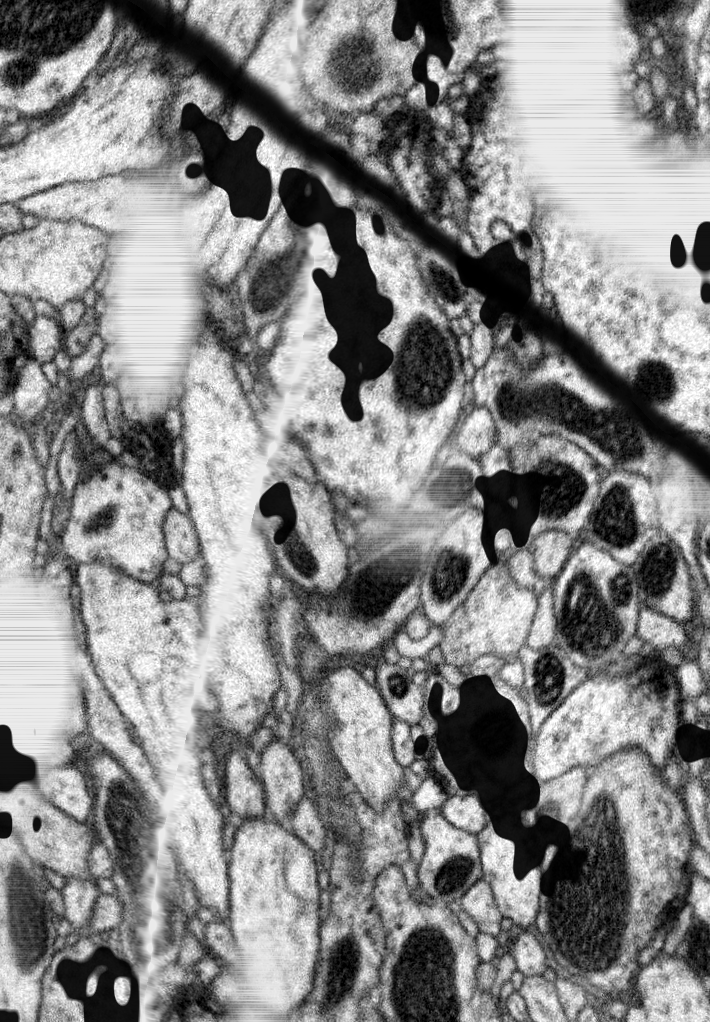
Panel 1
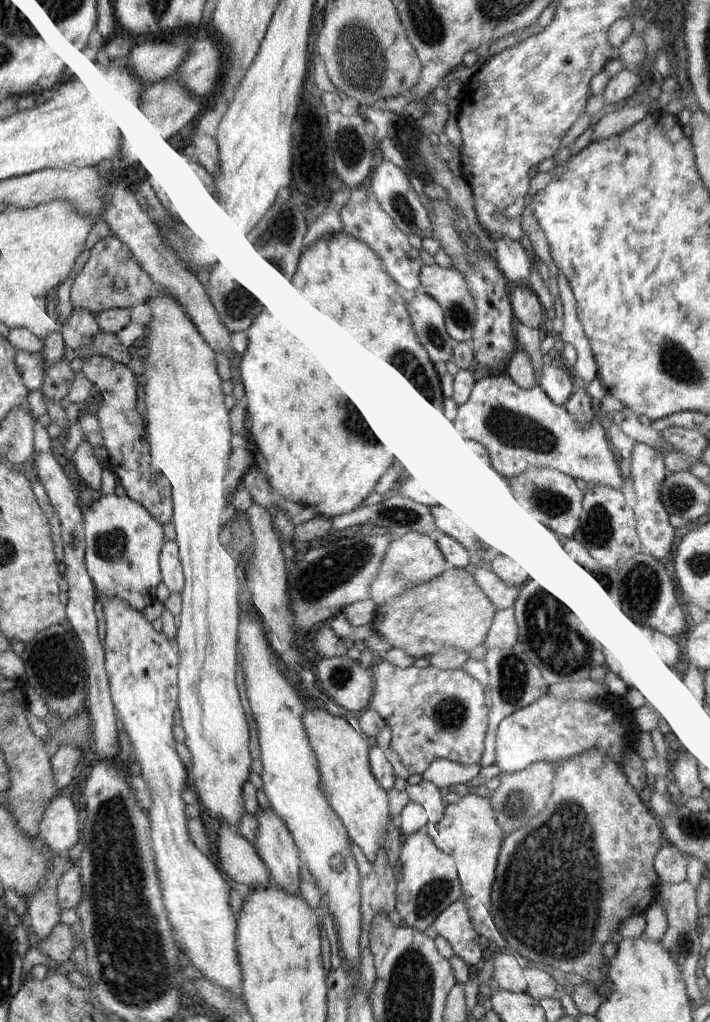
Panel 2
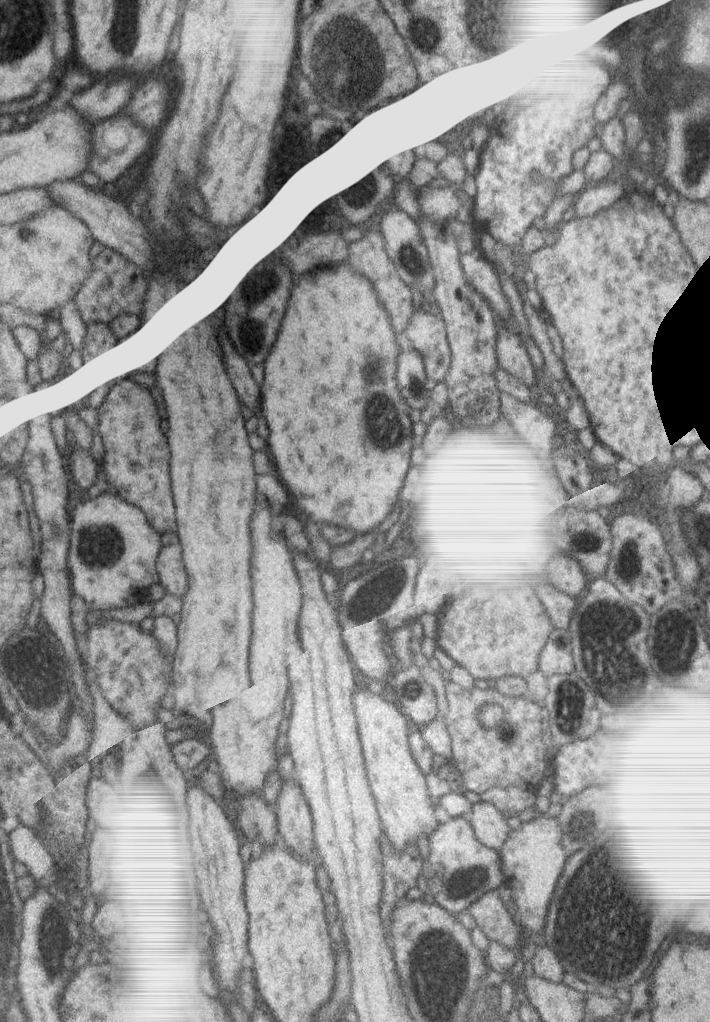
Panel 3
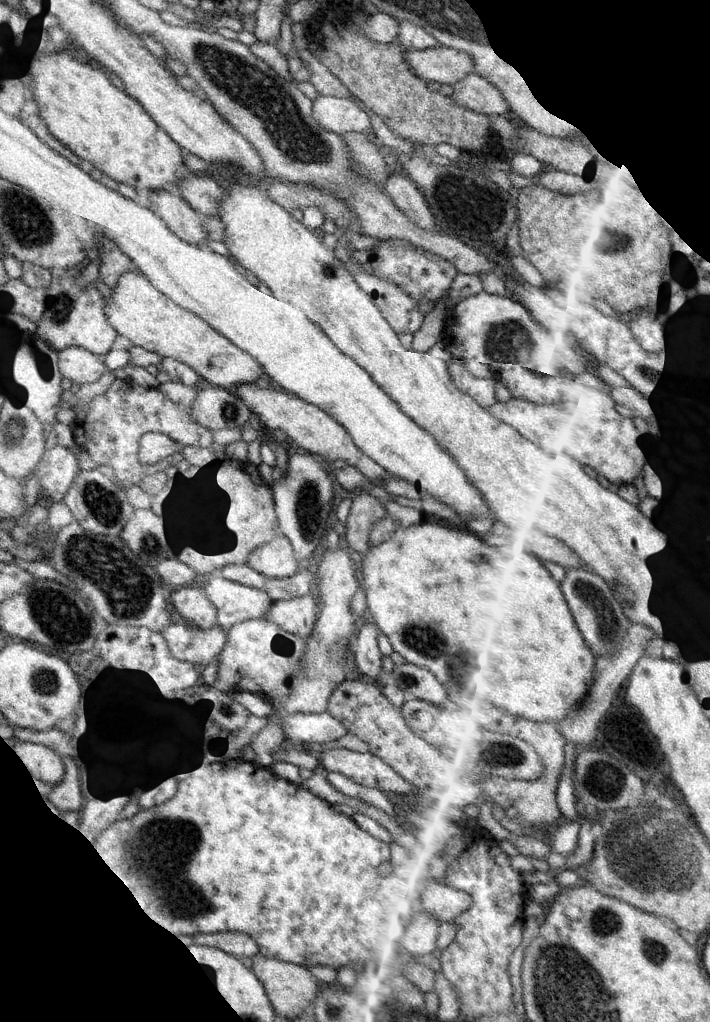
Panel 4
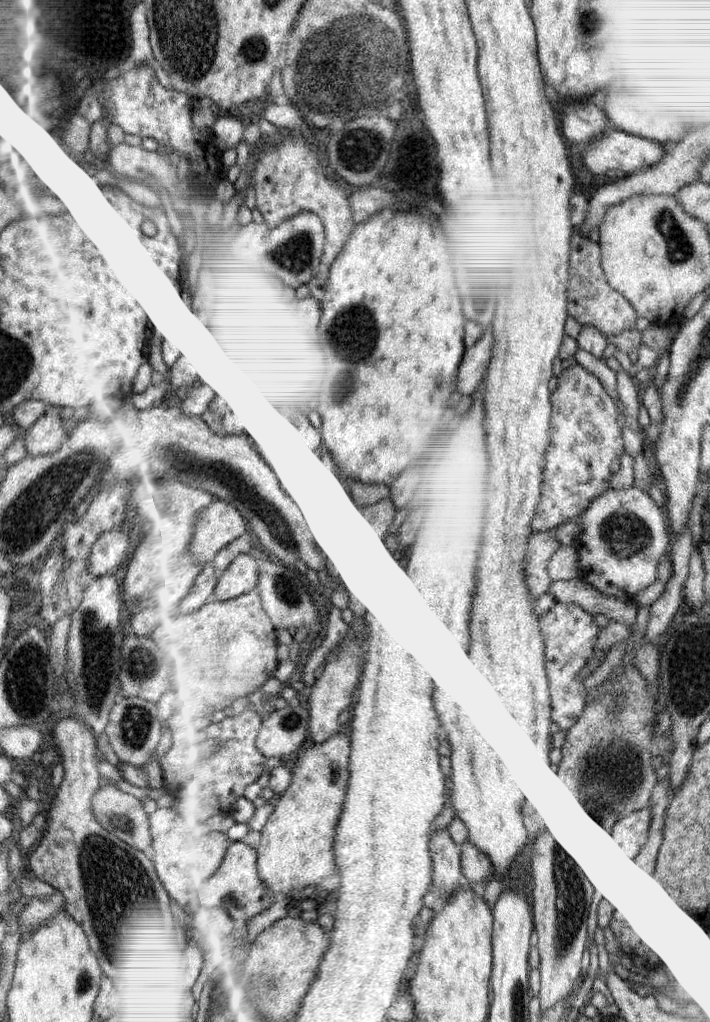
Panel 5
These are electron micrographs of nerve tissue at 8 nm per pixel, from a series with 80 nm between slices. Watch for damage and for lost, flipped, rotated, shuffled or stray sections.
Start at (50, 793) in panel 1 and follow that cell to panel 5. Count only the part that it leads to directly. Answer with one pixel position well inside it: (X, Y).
(627, 838)

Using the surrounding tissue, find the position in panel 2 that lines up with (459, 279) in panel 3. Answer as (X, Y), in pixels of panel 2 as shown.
(463, 236)

